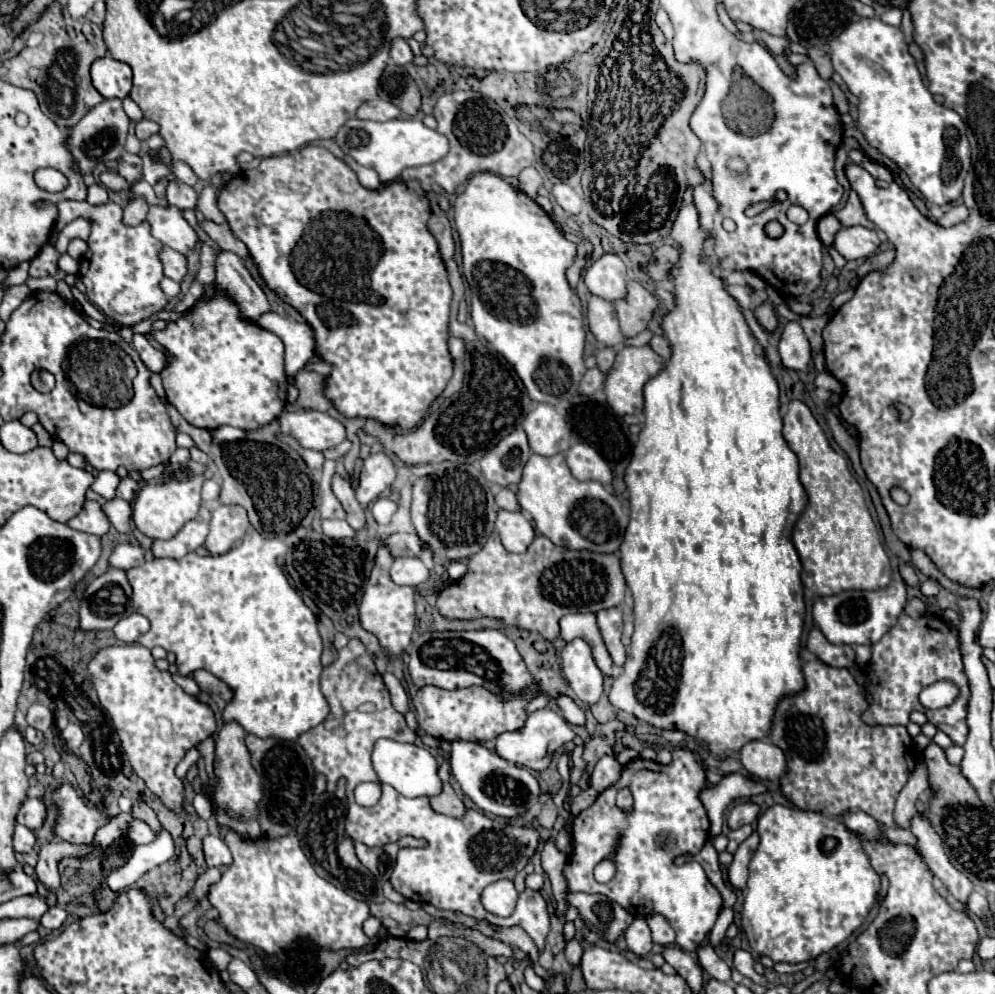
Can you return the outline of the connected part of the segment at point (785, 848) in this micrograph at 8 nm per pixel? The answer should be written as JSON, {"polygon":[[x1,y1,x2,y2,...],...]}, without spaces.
{"polygon":[[770,806,760,818,758,818,758,826,756,832,760,834,760,844,752,856,750,862,750,876,748,876,748,888,746,888,746,898,744,898,744,908,742,908,742,930,746,932,746,938,750,942,750,946,764,956,770,956,774,962,788,962,788,964,800,964,800,962,810,962,816,960,820,954,830,952,832,948,836,948,838,944,842,944,844,940,848,940,852,936,852,932,856,928,862,926,862,922,866,920,868,912,872,910,876,896,880,892,880,876,874,872,874,868,870,866,870,860,862,848,862,842,856,834,852,834,852,830,846,828,846,824,840,818,830,818,824,816,820,812,806,812,806,810,796,810,792,806]]}

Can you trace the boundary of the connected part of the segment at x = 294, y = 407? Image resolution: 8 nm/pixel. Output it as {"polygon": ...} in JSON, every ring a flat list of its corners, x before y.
{"polygon":[[300,370,296,374,296,388,298,388,298,400,288,402,286,410,288,412,298,412,298,410,322,410,334,414,332,402,328,402,322,396,324,390,324,378,316,372]]}

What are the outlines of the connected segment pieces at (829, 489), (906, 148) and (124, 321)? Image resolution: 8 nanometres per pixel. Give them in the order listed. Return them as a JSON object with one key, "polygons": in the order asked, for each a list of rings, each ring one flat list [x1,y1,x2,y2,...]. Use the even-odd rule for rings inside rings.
{"polygons":[[[792,400,788,404,782,434,790,450,798,456,800,482,808,494,808,506,792,530,792,542,802,562,803,586,814,590,816,596,834,596,844,590,878,590,888,586,890,560,880,544,862,488,850,474,844,456,830,448,822,428,804,402]],[[862,18,850,24,830,46,834,70,860,100,858,128,866,140,894,160,928,202,944,206,958,200,970,168,966,126,954,110,932,100,914,58,908,54,902,30,878,18]],[[64,200,58,204,58,210,60,216,56,220,56,226,60,226,60,220,74,218,86,218,92,224,88,252,80,258,78,278,84,282,86,296,96,308,100,308,108,318,122,326,134,326,166,308,168,298,160,288,164,266,158,256,164,246,150,234,148,222,126,226,122,222,122,206,114,202,92,206,88,202]]]}

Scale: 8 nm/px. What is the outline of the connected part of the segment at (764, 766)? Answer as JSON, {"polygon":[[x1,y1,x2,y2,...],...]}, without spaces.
{"polygon":[[752,740,740,750,740,760,744,768,760,780,780,780,786,772,784,752,770,740]]}

